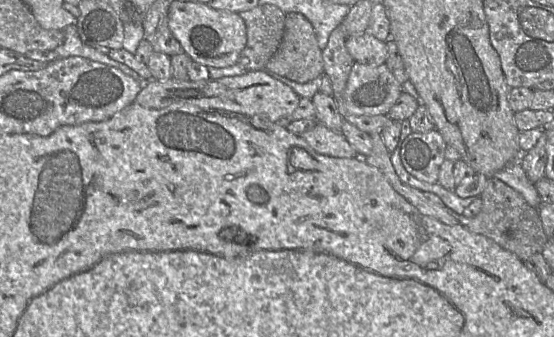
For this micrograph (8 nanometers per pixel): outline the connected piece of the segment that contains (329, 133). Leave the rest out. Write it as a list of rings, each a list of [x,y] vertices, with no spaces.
[[[318,122],[312,130],[301,136],[319,154],[337,158],[353,158],[358,155],[341,132],[335,132]]]

